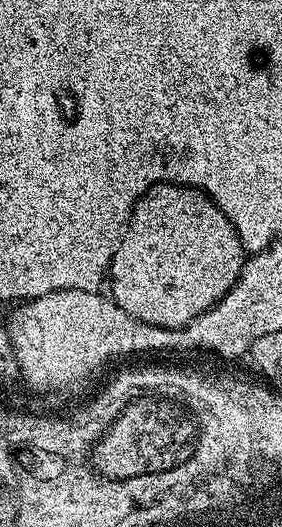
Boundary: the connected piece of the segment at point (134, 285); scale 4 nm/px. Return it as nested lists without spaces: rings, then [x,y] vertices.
[[[180,184],[157,185],[138,200],[113,255],[107,277],[108,283],[113,283],[111,299],[139,322],[160,328],[184,328],[229,293],[246,259],[247,253],[235,226],[204,192]]]

